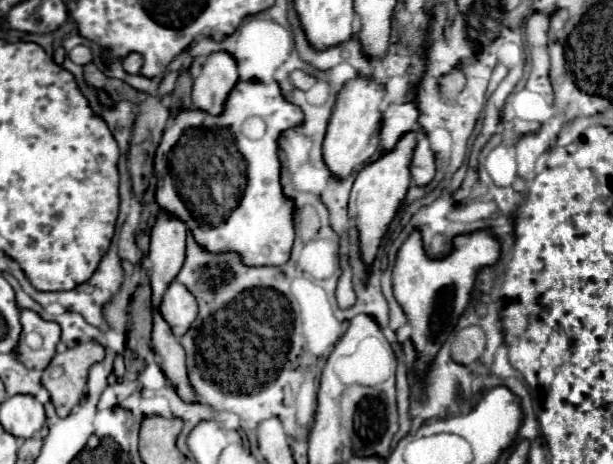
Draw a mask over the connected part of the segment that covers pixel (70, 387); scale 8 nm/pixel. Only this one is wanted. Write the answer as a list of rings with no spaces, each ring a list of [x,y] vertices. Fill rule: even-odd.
[[[97,342],[77,344],[53,356],[51,364],[43,370],[43,386],[51,394],[51,402],[61,418],[65,418],[75,404],[85,396],[87,386],[87,372],[95,362],[105,358],[105,348]],[[55,366],[63,368],[63,374],[57,378],[51,376]]]

